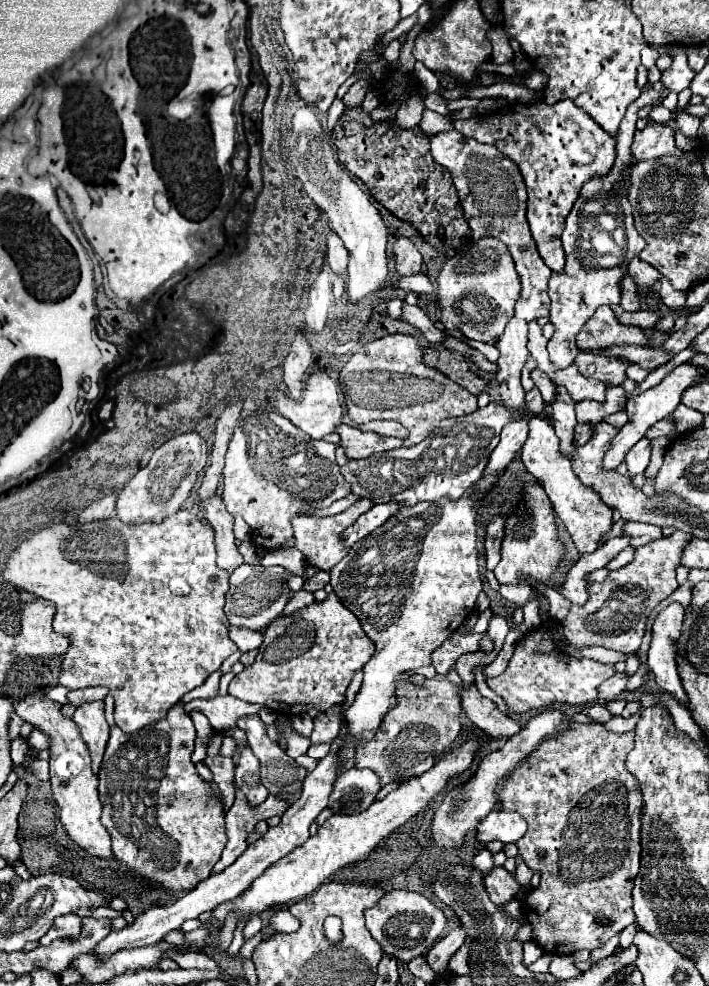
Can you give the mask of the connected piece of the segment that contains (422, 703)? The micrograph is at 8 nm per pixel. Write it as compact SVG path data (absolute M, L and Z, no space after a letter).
M401 673L395 681L395 691L397 691L395 693L397 703L393 705L393 709L389 709L389 713L385 713L373 739L357 741L357 753L355 753L355 767L375 771L381 779L381 785L387 785L393 781L403 783L403 781L409 781L409 777L419 777L421 773L429 771L435 765L435 757L443 755L453 745L453 741L461 731L463 707L461 707L459 689L451 685L445 679L445 675L437 673L433 679L425 679L423 685L415 685L407 673Z

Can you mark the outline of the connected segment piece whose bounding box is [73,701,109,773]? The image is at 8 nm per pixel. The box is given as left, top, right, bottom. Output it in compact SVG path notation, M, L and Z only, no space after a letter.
M93 701L93 703L85 703L77 707L73 721L81 731L81 739L89 747L91 761L93 761L93 773L99 773L105 745L109 739L109 725L103 717L103 701Z

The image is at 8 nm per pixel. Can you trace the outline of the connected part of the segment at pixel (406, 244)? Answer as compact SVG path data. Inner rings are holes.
M399 237L393 243L393 253L395 253L395 259L397 259L395 267L397 267L399 275L413 275L413 273L421 271L423 257L421 257L421 253L415 249L415 245L409 239Z

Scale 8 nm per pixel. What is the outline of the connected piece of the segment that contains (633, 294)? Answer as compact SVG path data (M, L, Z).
M627 275L623 281L623 295L621 295L621 307L625 311L639 311L641 309L641 297L637 293L637 285L633 285L633 279Z

